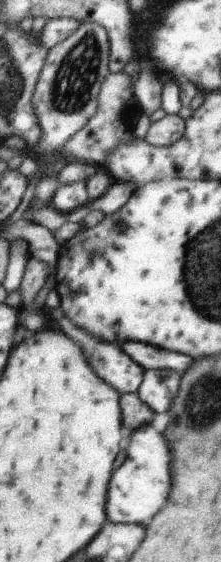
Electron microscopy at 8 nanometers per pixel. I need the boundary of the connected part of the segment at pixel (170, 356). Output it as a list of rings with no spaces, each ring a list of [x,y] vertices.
[[[125,342],[125,344],[121,344],[121,350],[142,365],[144,370],[149,370],[149,368],[151,370],[168,369],[183,375],[193,364],[190,356],[161,350],[161,348],[155,348],[149,344],[139,344],[139,342]]]

